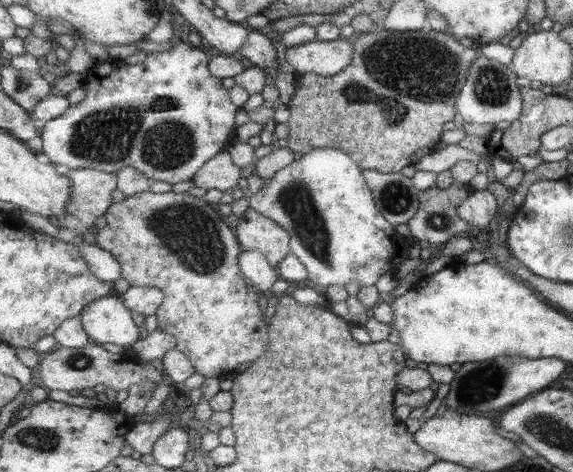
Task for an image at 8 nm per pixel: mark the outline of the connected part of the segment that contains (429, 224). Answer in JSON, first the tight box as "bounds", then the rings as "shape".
{"bounds":[406,181,469,246],"shape":[[[454,181],[445,190],[433,185],[427,188],[427,190],[418,191],[417,212],[406,222],[406,226],[409,228],[410,239],[415,241],[427,240],[431,246],[443,244],[449,238],[455,237],[457,232],[466,230],[469,223],[465,222],[457,214],[457,208],[469,196],[469,193],[468,186]]]}

